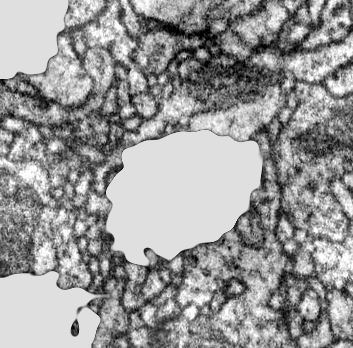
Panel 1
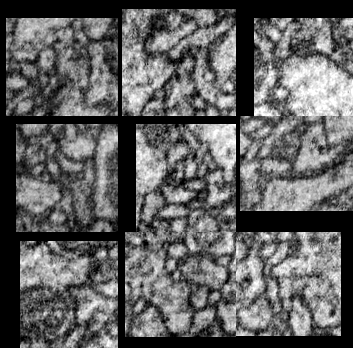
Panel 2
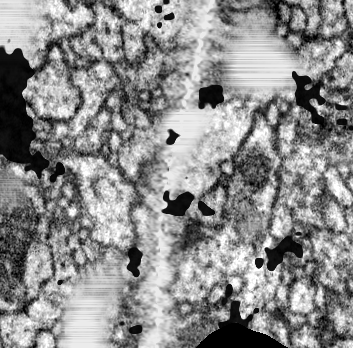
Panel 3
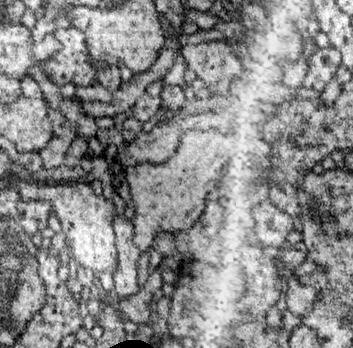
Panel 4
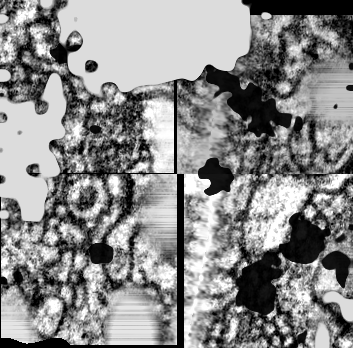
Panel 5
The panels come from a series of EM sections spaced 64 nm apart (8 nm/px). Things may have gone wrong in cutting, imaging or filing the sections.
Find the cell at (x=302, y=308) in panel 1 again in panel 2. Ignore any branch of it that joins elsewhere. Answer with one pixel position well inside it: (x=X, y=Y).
(x=198, y=295)

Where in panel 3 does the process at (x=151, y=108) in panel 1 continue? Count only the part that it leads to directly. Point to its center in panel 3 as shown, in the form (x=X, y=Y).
(x=139, y=119)

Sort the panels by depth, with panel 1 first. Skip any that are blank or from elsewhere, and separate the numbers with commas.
1, 3, 4, 5, 2

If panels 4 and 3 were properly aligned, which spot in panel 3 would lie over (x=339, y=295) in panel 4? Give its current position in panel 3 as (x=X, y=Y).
(x=338, y=296)

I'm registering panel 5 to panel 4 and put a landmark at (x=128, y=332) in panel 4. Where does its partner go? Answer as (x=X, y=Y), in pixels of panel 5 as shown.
(x=221, y=313)

